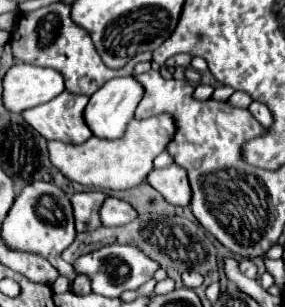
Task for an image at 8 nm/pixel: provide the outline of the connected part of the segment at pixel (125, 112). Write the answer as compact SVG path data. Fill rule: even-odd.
M118 77L102 85L84 109L86 125L100 139L120 139L144 95L134 77Z

